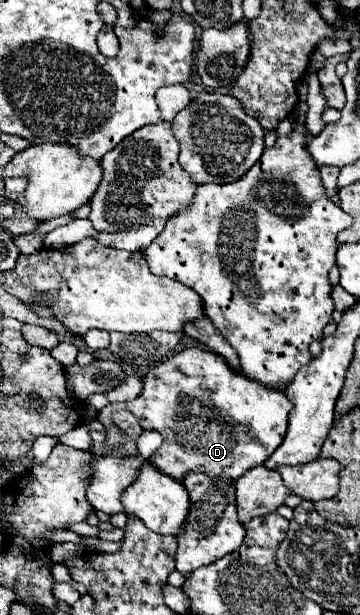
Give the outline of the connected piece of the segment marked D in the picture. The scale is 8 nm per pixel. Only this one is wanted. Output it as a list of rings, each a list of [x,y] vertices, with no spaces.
[[[187,348],[151,368],[145,376],[145,388],[135,400],[109,404],[95,418],[109,418],[115,410],[137,414],[143,430],[157,430],[163,436],[161,448],[147,460],[173,480],[183,482],[187,472],[237,480],[277,450],[285,438],[291,408],[293,404],[281,390],[265,388],[233,372],[221,356],[209,350]]]

